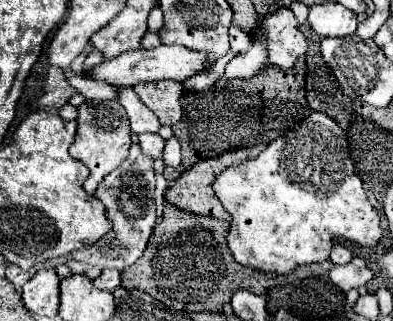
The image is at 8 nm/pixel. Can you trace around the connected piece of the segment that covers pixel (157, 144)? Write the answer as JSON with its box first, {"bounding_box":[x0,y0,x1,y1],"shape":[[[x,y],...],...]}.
{"bounding_box":[137,133,165,159],"shape":[[[141,133],[141,135],[137,135],[137,139],[139,139],[139,145],[141,145],[141,149],[143,149],[145,155],[149,155],[149,157],[153,157],[153,159],[163,155],[165,141],[163,141],[159,135],[153,135],[153,133]]]}

